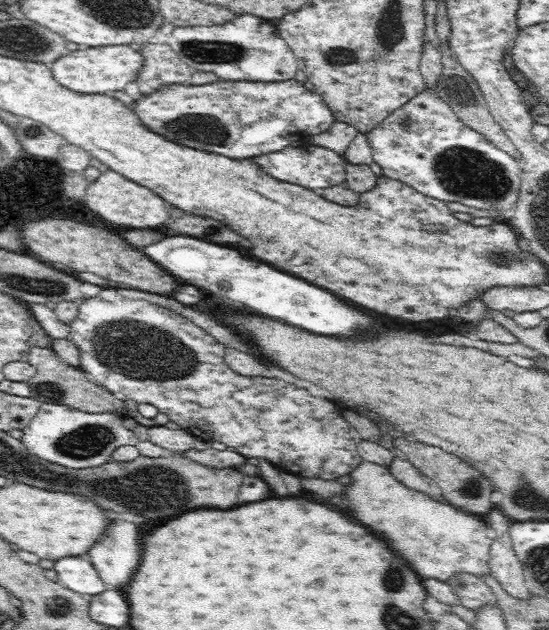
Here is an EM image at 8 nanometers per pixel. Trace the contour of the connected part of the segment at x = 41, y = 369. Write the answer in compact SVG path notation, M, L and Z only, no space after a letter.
M30 347L27 360L34 367L34 376L27 381L34 392L33 398L41 404L61 404L85 412L111 412L126 417L125 403L121 397L87 379L86 373L57 357L52 348Z

